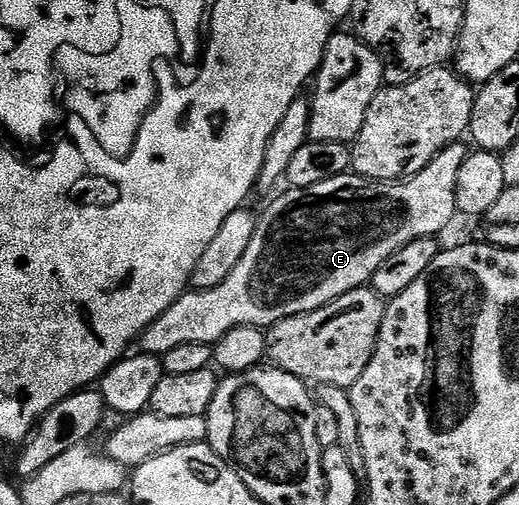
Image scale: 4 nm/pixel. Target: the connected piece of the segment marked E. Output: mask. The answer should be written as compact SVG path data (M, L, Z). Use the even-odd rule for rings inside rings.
M458 142L447 146L419 174L400 182L389 183L379 180L367 180L364 176L346 174L331 178L327 182L319 182L319 186L285 190L285 193L278 200L270 202L269 209L265 213L260 213L257 229L255 230L255 238L251 238L251 246L247 246L247 254L243 254L242 260L239 261L239 266L235 266L235 270L231 270L231 274L227 274L227 279L219 286L215 286L206 292L185 291L170 308L163 314L159 314L159 318L155 318L155 322L151 322L151 326L147 326L145 332L141 333L139 344L142 345L140 347L153 356L164 358L171 350L175 350L175 346L183 346L191 342L212 346L223 338L223 334L235 330L240 324L249 324L253 328L268 330L274 324L278 324L283 318L291 318L304 312L319 310L324 304L329 304L335 298L339 298L351 290L366 287L372 281L375 270L379 270L379 266L383 266L383 262L387 262L387 258L391 258L391 254L403 250L403 246L407 246L407 242L415 242L419 238L427 238L428 236L440 237L440 232L452 222L453 216L456 217L458 215L457 203L455 202L455 182L459 182L459 166L463 166L467 155L467 148L464 148L463 145L464 143Z

